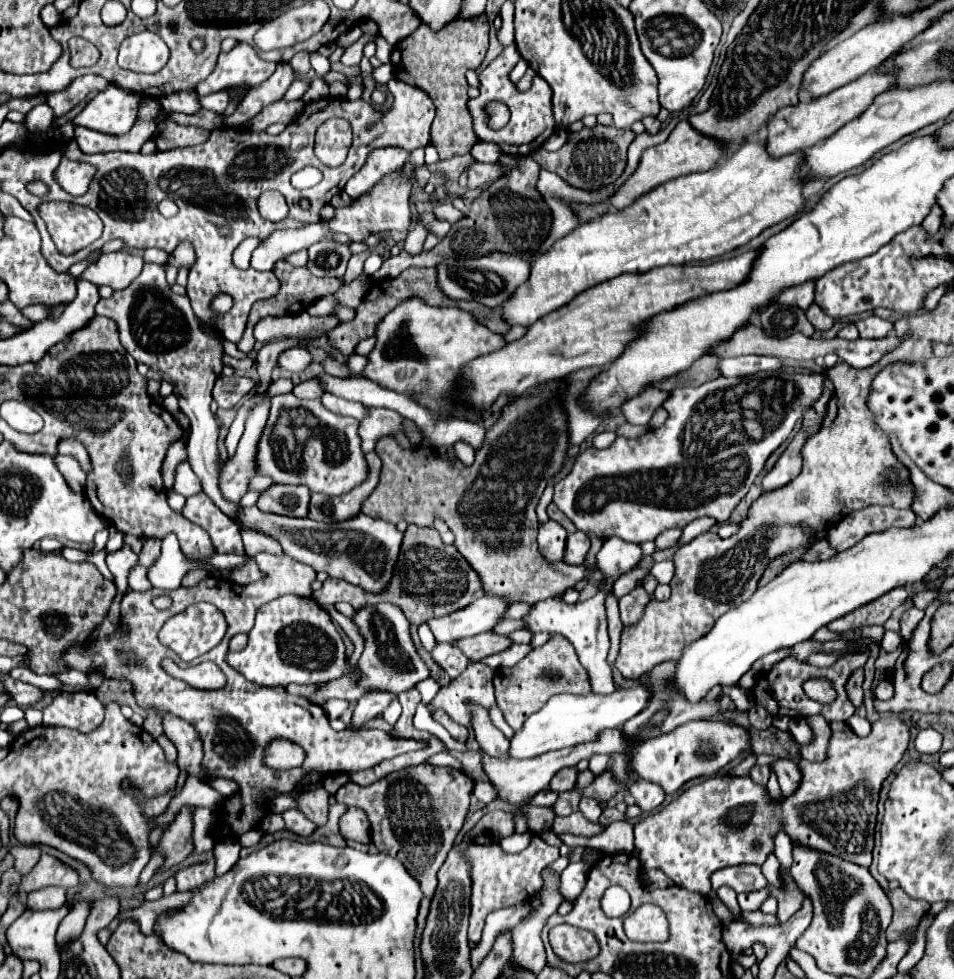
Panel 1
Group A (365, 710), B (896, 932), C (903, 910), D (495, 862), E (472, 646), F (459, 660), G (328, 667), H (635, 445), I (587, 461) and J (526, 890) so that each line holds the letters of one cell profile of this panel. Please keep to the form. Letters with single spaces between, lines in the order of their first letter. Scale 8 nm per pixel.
A
B C
D J
E
F
G
H I

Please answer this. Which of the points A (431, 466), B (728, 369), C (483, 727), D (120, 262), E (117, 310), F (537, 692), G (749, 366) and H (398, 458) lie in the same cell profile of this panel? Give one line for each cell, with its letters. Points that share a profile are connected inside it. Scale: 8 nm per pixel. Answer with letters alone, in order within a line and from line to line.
A H
B G
C
D
E
F

